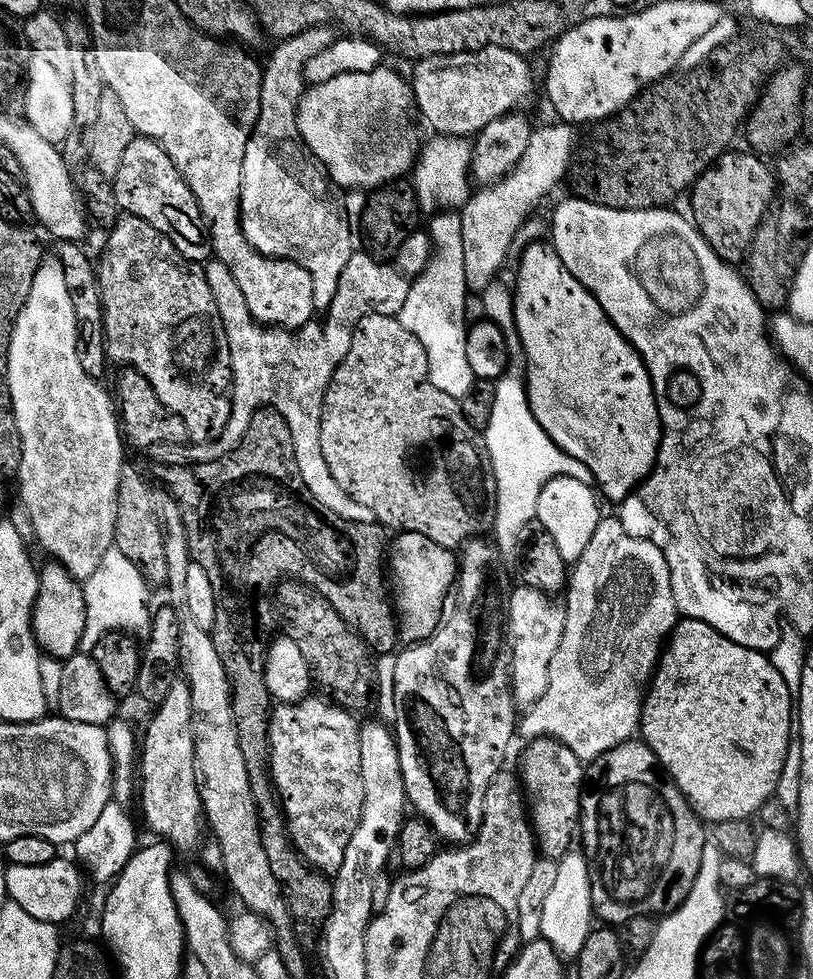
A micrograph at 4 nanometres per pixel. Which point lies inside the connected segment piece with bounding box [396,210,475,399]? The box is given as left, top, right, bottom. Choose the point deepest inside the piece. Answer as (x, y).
(435, 306)

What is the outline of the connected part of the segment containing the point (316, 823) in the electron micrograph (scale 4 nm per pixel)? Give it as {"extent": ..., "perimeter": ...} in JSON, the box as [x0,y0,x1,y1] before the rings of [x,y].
{"extent":[268,694,362,874],"perimeter":[[[309,694],[297,704],[280,702],[271,709],[268,769],[272,771],[272,784],[280,797],[292,844],[307,864],[319,872],[334,874],[342,866],[346,846],[362,814],[360,724],[349,709],[316,695]]]}

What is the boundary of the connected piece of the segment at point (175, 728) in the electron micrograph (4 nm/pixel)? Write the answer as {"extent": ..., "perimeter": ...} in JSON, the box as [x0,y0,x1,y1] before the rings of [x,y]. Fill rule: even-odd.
{"extent":[138,678,202,853],"perimeter":[[[183,678],[173,680],[166,698],[155,705],[152,717],[148,720],[148,730],[142,736],[142,745],[138,756],[138,802],[144,811],[144,820],[148,828],[161,841],[167,841],[177,853],[188,852],[200,840],[202,828],[202,809],[200,795],[194,774],[194,734],[192,733],[192,715],[190,714],[190,690]]]}

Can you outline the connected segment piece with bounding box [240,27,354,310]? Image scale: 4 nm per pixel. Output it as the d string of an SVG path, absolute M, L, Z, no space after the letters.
M327 27L302 30L302 34L294 34L279 41L275 45L276 49L269 54L268 61L263 61L260 74L260 109L256 124L246 142L240 187L240 229L244 240L254 252L293 260L306 269L314 282L314 302L320 310L326 310L330 306L334 290L338 290L338 278L342 278L342 269L346 267L346 262L350 262L354 251L354 229L347 224L347 211L344 209L341 189L333 184L323 162L306 146L296 121L296 108L306 91L304 67L310 58L314 58L314 54L318 54L318 50L330 43L328 32Z

